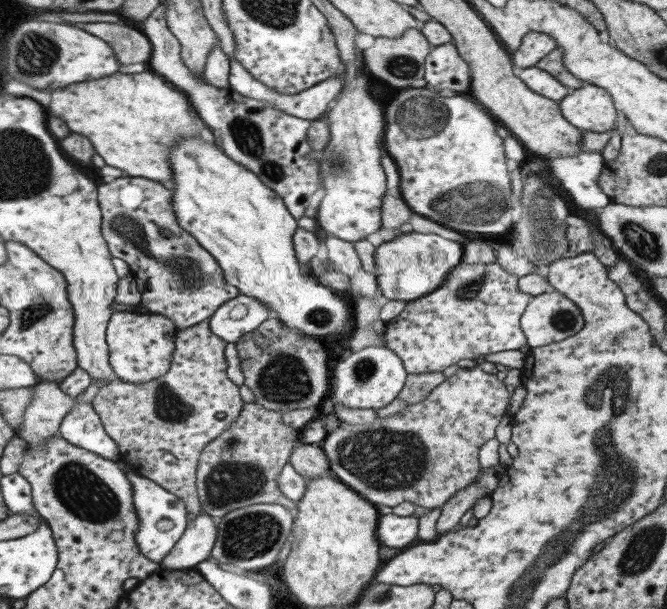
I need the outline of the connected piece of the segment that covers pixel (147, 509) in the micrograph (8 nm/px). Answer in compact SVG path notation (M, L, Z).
M132 469L125 473L133 483L133 501L136 502L137 514L139 514L139 522L141 522L140 532L137 536L138 545L146 557L161 564L172 554L176 544L187 531L191 522L191 518L187 514L188 506L184 500L181 500L181 497L169 492L169 489L157 484L157 481L144 477Z

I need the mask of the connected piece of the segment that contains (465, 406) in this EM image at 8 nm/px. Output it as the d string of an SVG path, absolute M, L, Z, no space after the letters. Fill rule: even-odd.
M480 366L459 369L455 374L447 377L445 383L441 384L441 386L435 389L435 391L427 397L427 401L411 404L411 407L407 407L405 411L397 413L397 415L387 419L377 417L375 421L368 424L357 426L341 422L337 429L331 431L327 435L322 446L325 454L327 454L327 458L329 458L331 470L335 478L348 484L352 489L355 489L373 504L377 506L385 505L393 508L399 506L399 504L414 502L417 506L422 506L423 508L442 508L453 495L457 494L461 489L467 488L480 475L482 466L481 460L479 460L479 451L481 451L481 447L487 444L489 440L495 438L497 426L501 424L501 420L505 418L508 411L507 406L509 406L510 396L511 394L509 394L509 390L507 390L507 384L505 384L503 380L499 380L493 373L485 372Z

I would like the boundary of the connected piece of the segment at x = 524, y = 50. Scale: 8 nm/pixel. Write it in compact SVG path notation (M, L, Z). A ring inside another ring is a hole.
M533 31L524 37L521 47L512 52L512 59L515 66L531 68L558 47L559 44L544 32Z

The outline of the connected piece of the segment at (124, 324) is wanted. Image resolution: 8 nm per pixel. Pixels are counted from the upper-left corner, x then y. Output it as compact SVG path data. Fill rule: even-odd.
M115 312L108 324L110 363L118 379L127 383L147 383L165 376L173 364L179 330L168 316L151 312Z

